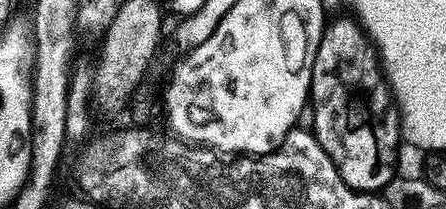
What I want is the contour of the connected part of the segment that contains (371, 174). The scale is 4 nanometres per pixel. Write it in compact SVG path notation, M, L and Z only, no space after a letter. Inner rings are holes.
M353 16L338 17L335 21L333 18L322 30L312 67L308 101L312 109L314 105L313 135L332 159L340 179L344 179L348 187L359 191L385 190L386 184L396 176L394 164L398 161L400 146L400 118L392 104L392 94L386 83L386 74L382 72L378 51L366 30Z

